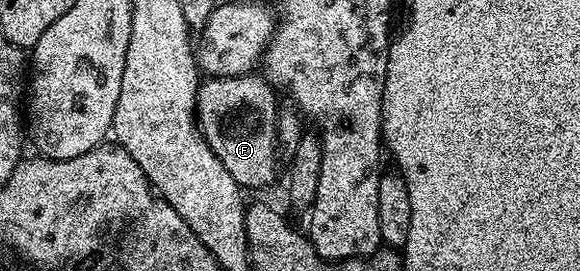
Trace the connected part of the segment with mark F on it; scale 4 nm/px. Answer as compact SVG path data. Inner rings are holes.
M262 75L246 76L213 76L204 79L199 85L199 97L195 103L195 118L199 132L205 138L209 150L217 158L221 158L221 166L233 174L233 182L237 182L244 190L263 188L275 180L275 171L279 168L280 148L278 144L278 114L280 101L275 101L276 89L268 84Z

